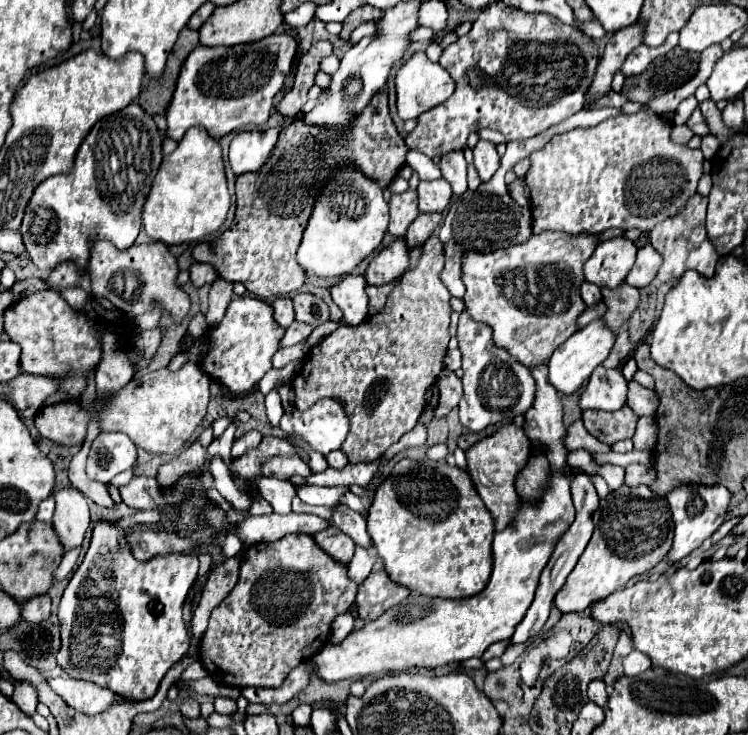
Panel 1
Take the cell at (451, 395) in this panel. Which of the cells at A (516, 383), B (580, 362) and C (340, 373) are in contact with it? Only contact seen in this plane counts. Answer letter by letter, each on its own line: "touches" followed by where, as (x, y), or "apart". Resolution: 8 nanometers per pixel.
A: touches (462, 392)
B: apart
C: touches (438, 376)

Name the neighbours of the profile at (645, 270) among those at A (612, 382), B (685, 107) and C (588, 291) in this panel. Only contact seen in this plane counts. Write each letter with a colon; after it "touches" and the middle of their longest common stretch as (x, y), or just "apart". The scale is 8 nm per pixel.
A: apart
B: apart
C: apart

